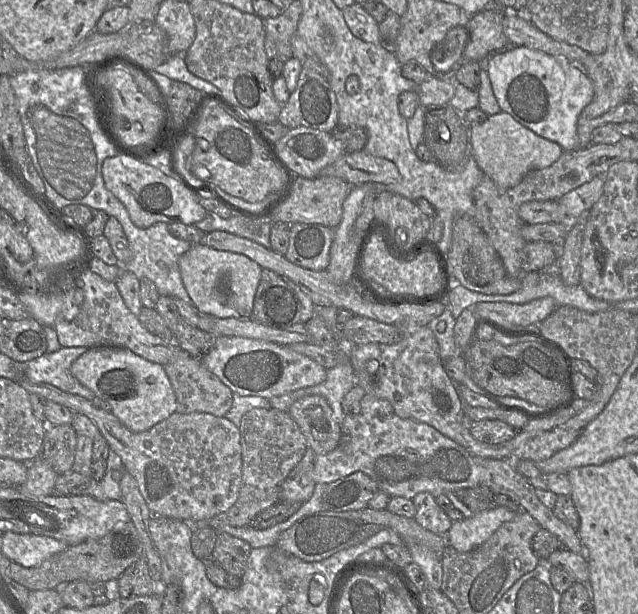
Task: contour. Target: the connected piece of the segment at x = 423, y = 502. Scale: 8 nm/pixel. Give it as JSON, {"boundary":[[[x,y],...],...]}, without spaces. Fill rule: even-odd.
{"boundary":[[[418,493],[412,502],[416,509],[415,521],[424,529],[441,536],[449,532],[452,521],[436,503],[430,493]]]}

